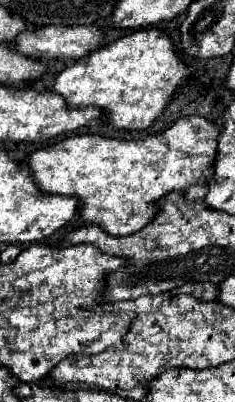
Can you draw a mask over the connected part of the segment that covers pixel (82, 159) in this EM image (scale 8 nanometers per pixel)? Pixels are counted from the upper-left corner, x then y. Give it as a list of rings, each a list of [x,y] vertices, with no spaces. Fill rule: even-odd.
[[[190,115],[146,139],[112,139],[102,135],[72,135],[60,143],[32,151],[22,159],[42,193],[60,193],[78,199],[78,215],[108,231],[130,235],[152,219],[154,201],[170,191],[210,177],[216,155],[218,125]]]

